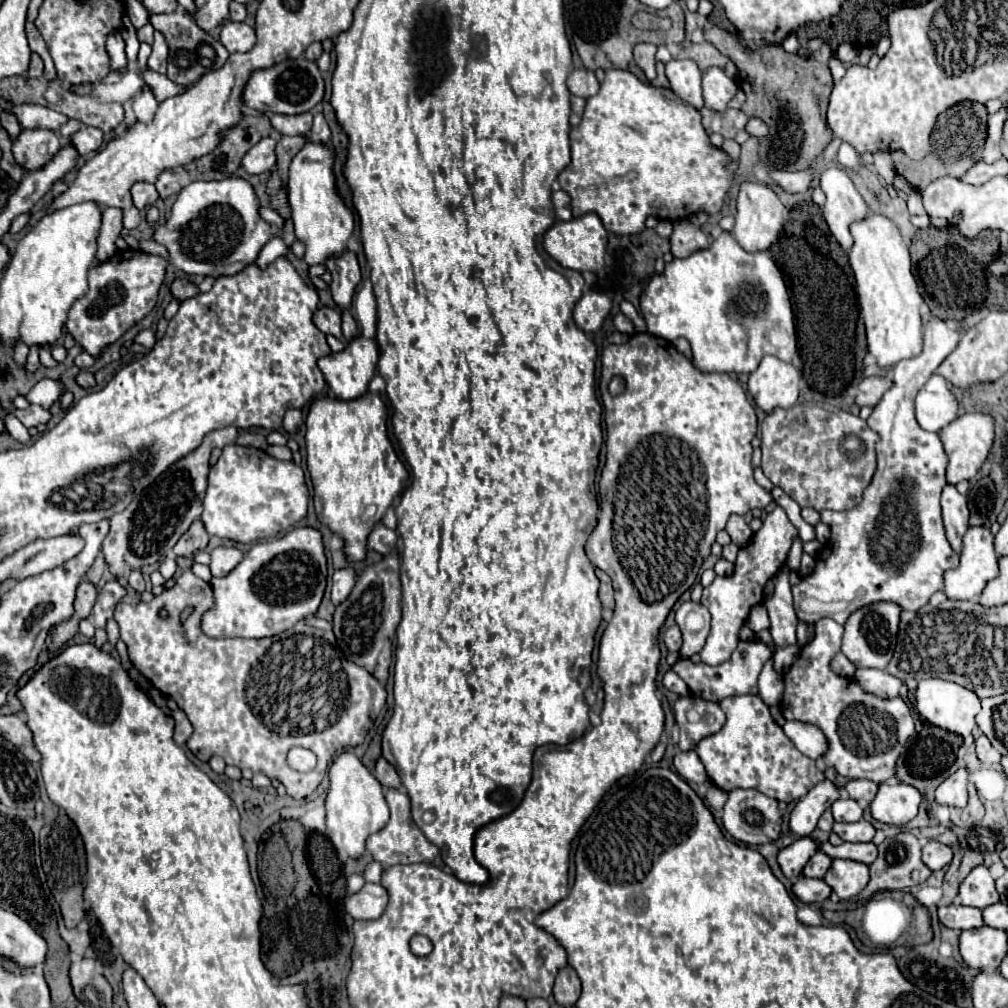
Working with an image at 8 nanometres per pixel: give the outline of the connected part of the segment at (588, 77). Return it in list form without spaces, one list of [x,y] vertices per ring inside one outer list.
[[[574,69],[568,77],[568,91],[576,97],[582,97],[582,99],[594,97],[594,93],[598,93],[596,75],[586,69]]]

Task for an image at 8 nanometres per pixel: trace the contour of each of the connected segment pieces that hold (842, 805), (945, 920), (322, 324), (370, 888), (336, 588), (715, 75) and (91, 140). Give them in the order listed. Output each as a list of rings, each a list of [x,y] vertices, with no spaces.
[[[850,797],[838,799],[832,803],[832,815],[834,815],[834,821],[860,821],[862,807]]]
[[[946,905],[938,907],[938,921],[944,927],[964,931],[964,929],[974,929],[982,927],[982,911],[976,907],[964,907],[964,905]]]
[[[320,307],[314,315],[314,323],[316,327],[326,333],[326,335],[334,335],[338,339],[342,339],[342,327],[340,327],[340,311],[336,309],[328,309],[328,307]]]
[[[364,883],[360,893],[344,899],[346,911],[354,919],[378,919],[388,905],[388,891],[376,883]]]
[[[350,567],[336,571],[334,577],[332,577],[332,595],[330,595],[332,603],[340,605],[350,595],[354,583],[356,583],[356,575],[354,575],[354,571]]]
[[[712,67],[702,77],[702,89],[704,89],[704,101],[708,109],[714,109],[718,113],[724,113],[728,109],[730,99],[736,95],[738,87],[736,83],[726,77],[726,73],[718,67]]]
[[[84,127],[78,133],[74,133],[70,137],[70,141],[76,145],[80,155],[86,155],[86,153],[100,149],[100,145],[104,141],[104,133],[98,127]]]

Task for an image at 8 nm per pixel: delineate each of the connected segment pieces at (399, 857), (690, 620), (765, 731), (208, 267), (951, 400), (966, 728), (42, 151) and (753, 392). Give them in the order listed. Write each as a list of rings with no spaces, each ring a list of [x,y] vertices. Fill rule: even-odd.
[[[386,789],[386,803],[390,807],[390,821],[388,825],[370,835],[366,841],[366,849],[372,855],[374,861],[382,863],[384,867],[392,867],[392,865],[400,865],[400,863],[432,863],[434,857],[440,853],[440,849],[436,845],[432,845],[422,831],[414,825],[412,817],[410,817],[410,799],[406,793],[396,791],[396,789]]]
[[[686,601],[676,611],[676,625],[682,631],[682,647],[678,659],[690,659],[700,653],[710,633],[710,613],[702,603]]]
[[[738,695],[724,699],[720,705],[724,705],[726,713],[724,727],[718,733],[702,739],[694,749],[716,787],[722,791],[758,789],[776,801],[794,803],[802,799],[816,783],[824,781],[824,773],[816,769],[814,759],[802,755],[794,747],[794,743],[784,735],[782,727],[774,723],[760,697]]]
[[[238,177],[222,181],[194,181],[178,193],[170,219],[154,227],[152,239],[168,249],[168,261],[186,275],[234,275],[258,259],[260,249],[272,239],[272,227],[258,215],[258,199],[252,185]]]
[[[932,375],[916,395],[916,419],[922,429],[938,433],[958,417],[958,401],[940,375]]]
[[[920,679],[918,687],[916,687],[916,705],[914,705],[914,709],[928,723],[966,737],[976,727],[974,717],[980,711],[980,699],[978,699],[978,695],[974,691],[970,691],[970,689],[966,689],[966,687],[958,685],[958,683],[952,683],[952,681]]]
[[[22,129],[12,141],[12,153],[28,171],[44,167],[60,151],[60,137],[50,129]]]
[[[764,357],[760,367],[748,379],[748,393],[764,413],[774,409],[790,409],[798,401],[800,371],[780,361],[778,357]]]

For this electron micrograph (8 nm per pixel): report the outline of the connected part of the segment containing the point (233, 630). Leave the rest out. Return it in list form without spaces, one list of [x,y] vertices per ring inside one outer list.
[[[298,527],[274,541],[256,543],[224,579],[212,579],[216,605],[204,613],[202,629],[210,637],[262,639],[278,635],[316,613],[326,589],[326,557],[320,531]]]

